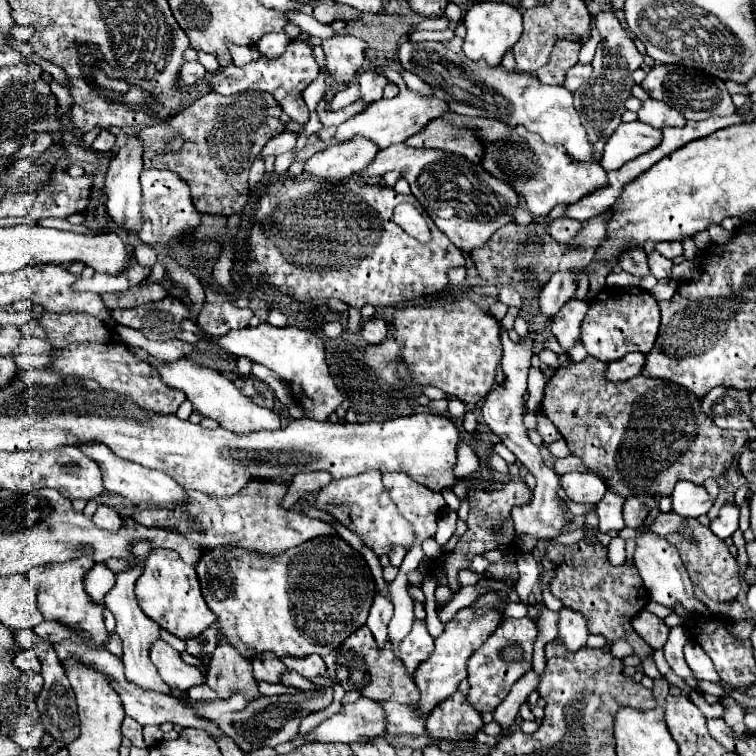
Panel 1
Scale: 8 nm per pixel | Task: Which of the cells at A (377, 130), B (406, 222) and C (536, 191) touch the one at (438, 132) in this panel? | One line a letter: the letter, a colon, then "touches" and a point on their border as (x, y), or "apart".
A: touches (422, 128)
B: apart
C: touches (466, 130)

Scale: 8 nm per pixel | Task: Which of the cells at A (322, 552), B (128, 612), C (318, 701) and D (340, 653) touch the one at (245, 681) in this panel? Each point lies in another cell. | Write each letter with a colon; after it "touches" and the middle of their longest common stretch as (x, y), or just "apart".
A: touches (235, 648)
B: apart
C: touches (241, 695)
D: apart

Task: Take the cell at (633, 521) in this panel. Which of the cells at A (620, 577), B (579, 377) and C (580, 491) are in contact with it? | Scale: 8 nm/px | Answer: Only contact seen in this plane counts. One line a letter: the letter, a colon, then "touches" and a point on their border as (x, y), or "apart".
A: apart
B: touches (642, 494)
C: apart

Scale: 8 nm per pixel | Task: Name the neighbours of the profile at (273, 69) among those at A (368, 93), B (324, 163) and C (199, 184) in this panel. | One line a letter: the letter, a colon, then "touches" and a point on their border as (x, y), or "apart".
A: apart
B: apart
C: touches (248, 90)

